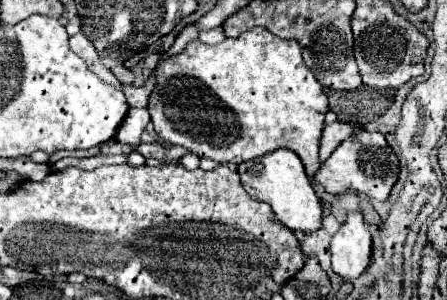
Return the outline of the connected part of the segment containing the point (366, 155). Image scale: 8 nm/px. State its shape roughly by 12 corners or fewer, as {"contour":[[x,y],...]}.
{"contour":[[382,133],[346,139],[314,183],[386,201],[400,161]]}

